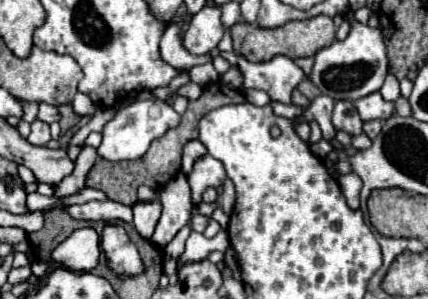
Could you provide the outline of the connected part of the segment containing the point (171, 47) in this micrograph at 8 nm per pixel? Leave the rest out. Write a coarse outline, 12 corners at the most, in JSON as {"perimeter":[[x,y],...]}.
{"perimeter":[[168,24],[162,60],[174,68],[210,62],[211,54],[192,56],[180,40],[180,26]]}

